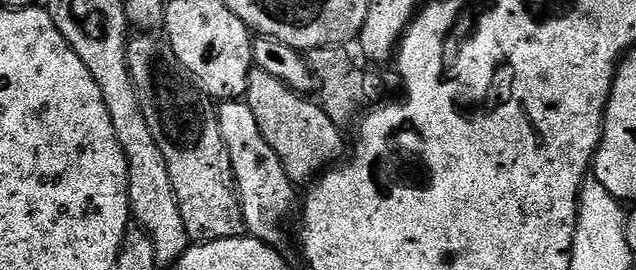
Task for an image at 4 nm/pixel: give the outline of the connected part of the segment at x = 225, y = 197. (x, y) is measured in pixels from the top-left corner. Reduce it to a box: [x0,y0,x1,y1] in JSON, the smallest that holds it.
[126,32,246,243]

